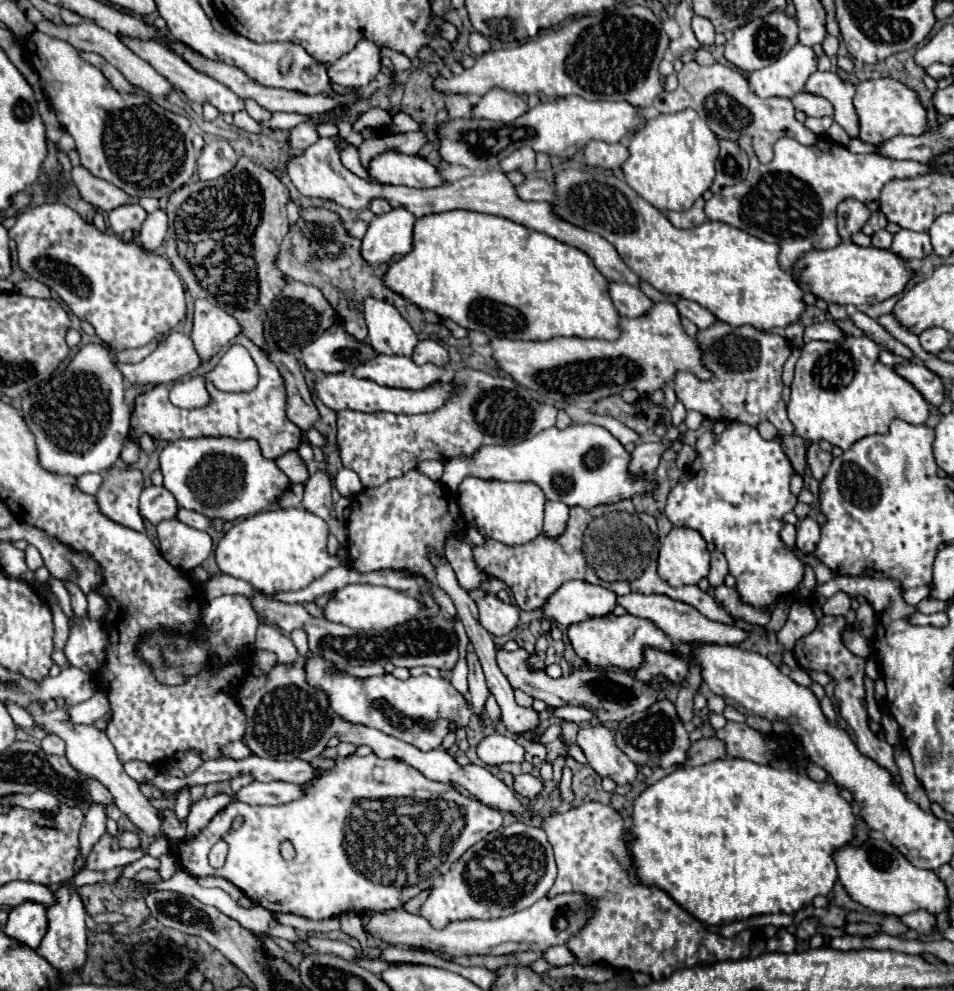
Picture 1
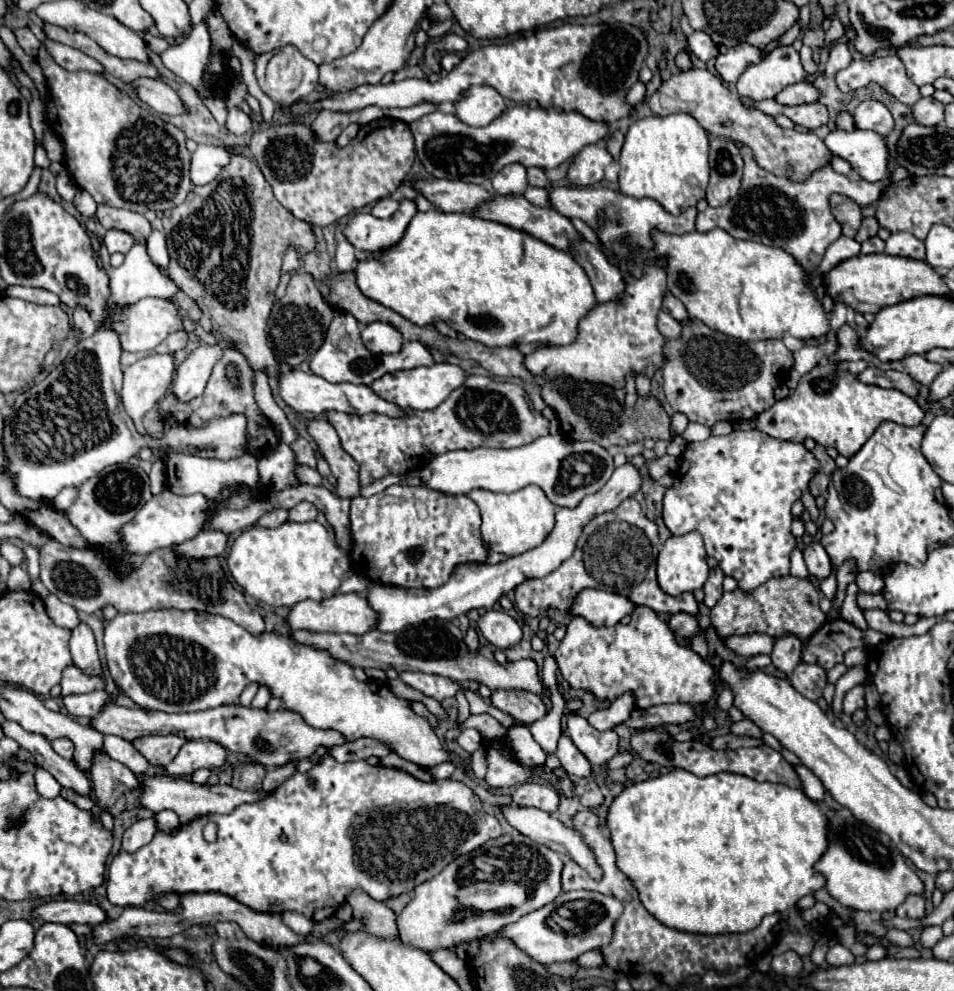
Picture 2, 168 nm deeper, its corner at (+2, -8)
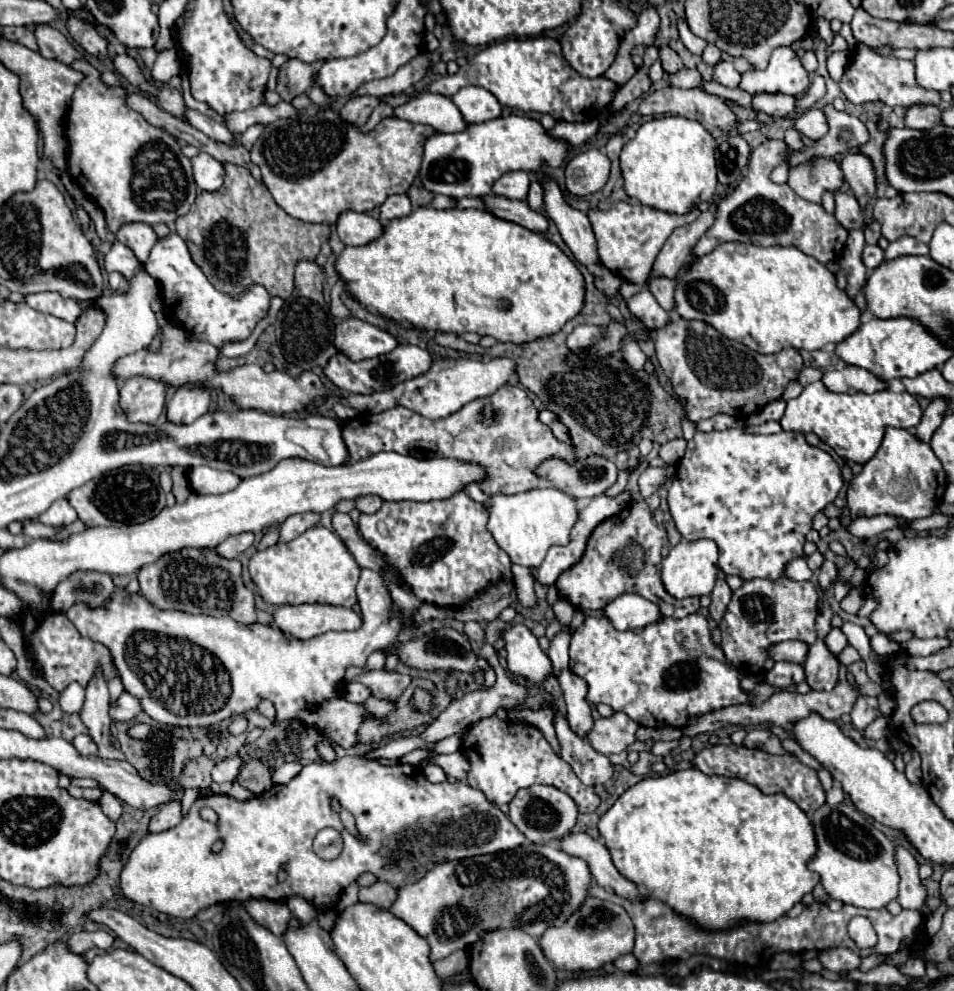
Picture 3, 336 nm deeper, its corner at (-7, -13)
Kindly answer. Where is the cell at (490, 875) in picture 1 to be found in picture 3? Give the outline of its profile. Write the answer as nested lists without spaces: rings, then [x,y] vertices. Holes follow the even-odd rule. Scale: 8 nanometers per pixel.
[[[530,843],[530,845],[520,845],[518,849],[500,851],[498,857],[482,855],[482,857],[470,857],[470,859],[436,865],[418,883],[398,889],[398,899],[394,901],[390,913],[406,921],[406,925],[410,925],[420,937],[424,937],[432,949],[432,961],[438,961],[458,949],[468,949],[482,937],[482,933],[488,933],[488,931],[520,927],[532,937],[540,937],[548,927],[562,925],[582,905],[590,883],[592,883],[592,875],[588,871],[588,865],[582,859],[570,857],[554,845]],[[486,877],[506,877],[506,879],[502,885],[502,881],[486,879]]]

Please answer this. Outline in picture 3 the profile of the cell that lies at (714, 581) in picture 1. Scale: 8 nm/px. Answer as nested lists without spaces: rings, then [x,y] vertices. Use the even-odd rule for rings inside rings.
[[[718,579],[716,581],[716,587],[710,593],[710,597],[712,597],[712,603],[708,607],[710,609],[710,617],[718,623],[722,619],[726,607],[728,607],[728,603],[730,603],[730,597],[732,597],[732,591],[730,591],[726,579]]]

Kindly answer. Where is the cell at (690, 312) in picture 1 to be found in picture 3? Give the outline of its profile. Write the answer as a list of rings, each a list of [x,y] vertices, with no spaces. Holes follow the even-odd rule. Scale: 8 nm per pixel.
[[[656,277],[650,279],[650,291],[656,297],[656,301],[660,303],[660,307],[664,307],[666,311],[670,311],[674,317],[678,317],[674,313],[676,309],[676,301],[674,301],[674,281],[664,279],[664,277]]]

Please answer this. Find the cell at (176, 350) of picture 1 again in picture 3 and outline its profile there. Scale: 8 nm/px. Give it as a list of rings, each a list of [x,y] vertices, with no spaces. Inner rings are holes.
[[[130,377],[122,381],[120,405],[130,421],[156,423],[166,405],[166,383],[150,377]]]

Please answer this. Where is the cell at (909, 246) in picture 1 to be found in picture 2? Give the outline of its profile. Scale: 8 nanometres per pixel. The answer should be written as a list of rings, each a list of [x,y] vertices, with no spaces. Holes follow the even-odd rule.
[[[897,232],[897,234],[891,234],[887,238],[887,242],[885,242],[885,254],[923,260],[925,258],[925,244],[921,240],[917,240],[909,232]]]

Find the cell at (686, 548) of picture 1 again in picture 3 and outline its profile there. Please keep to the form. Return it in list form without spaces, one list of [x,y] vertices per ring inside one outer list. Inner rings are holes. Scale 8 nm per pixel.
[[[700,539],[692,543],[678,543],[670,549],[668,557],[662,561],[662,583],[666,591],[676,599],[686,597],[702,597],[714,589],[716,575],[718,575],[718,547],[710,539]]]

